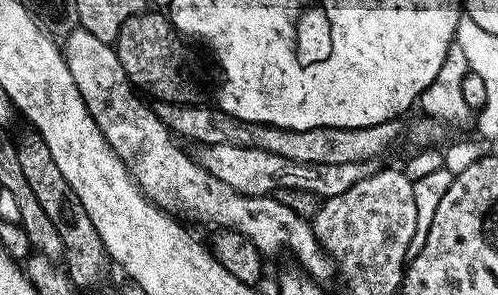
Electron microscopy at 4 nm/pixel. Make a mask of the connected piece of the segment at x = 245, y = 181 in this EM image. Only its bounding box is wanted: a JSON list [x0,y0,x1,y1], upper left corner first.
[199,145,373,200]

